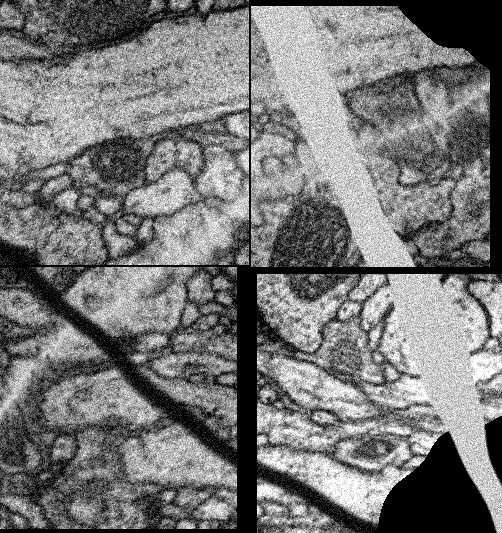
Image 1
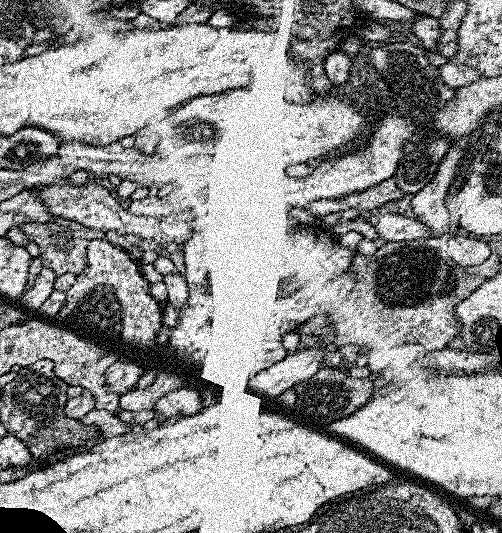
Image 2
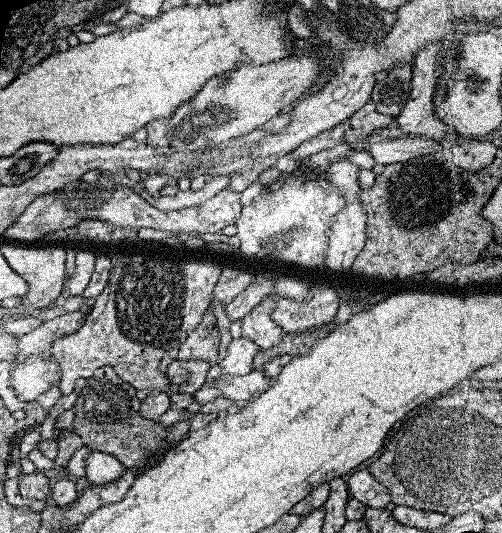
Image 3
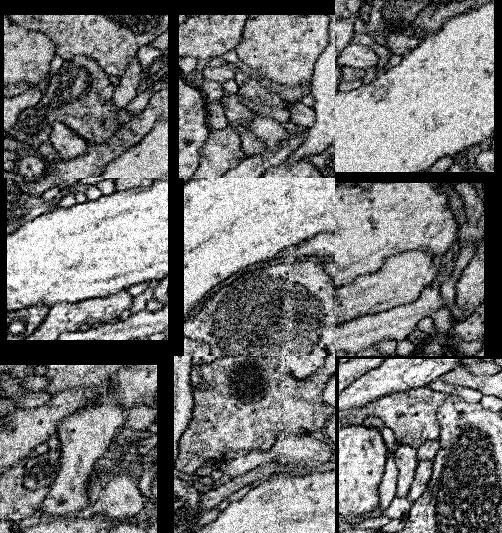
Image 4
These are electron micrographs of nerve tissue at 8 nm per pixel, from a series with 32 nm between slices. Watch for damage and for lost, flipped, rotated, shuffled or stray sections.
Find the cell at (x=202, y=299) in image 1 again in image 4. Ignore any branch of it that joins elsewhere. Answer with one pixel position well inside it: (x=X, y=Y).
(x=237, y=114)

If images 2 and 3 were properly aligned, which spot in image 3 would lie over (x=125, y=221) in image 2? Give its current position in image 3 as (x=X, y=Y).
(x=158, y=217)

